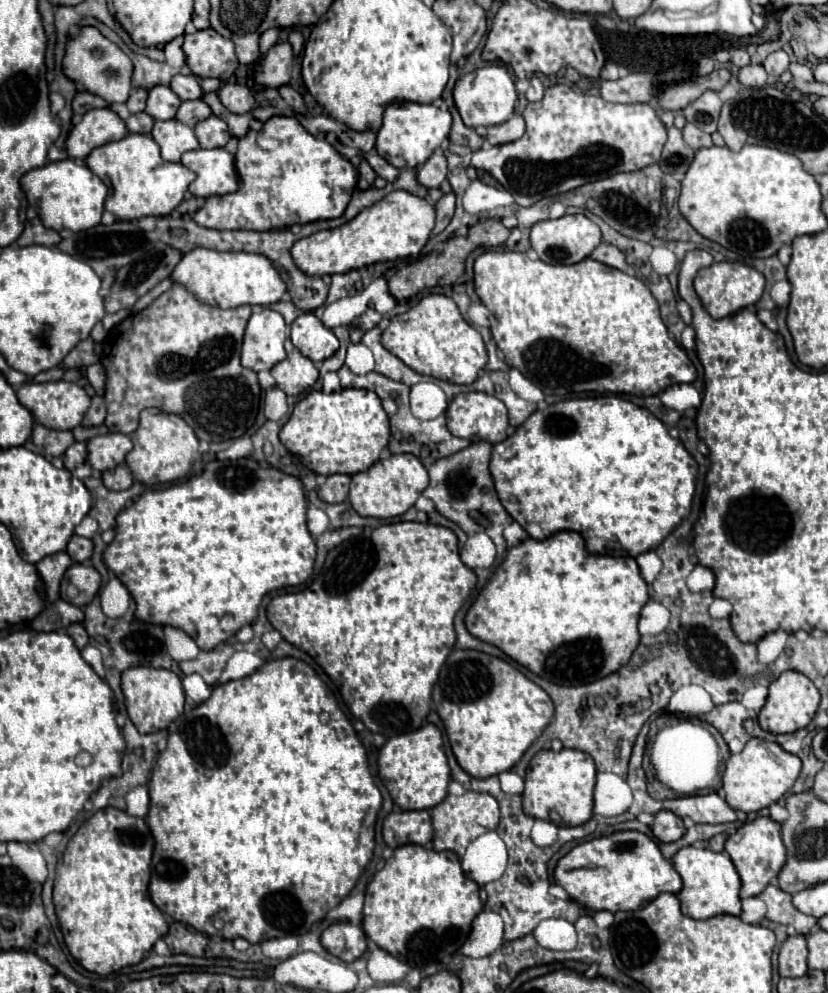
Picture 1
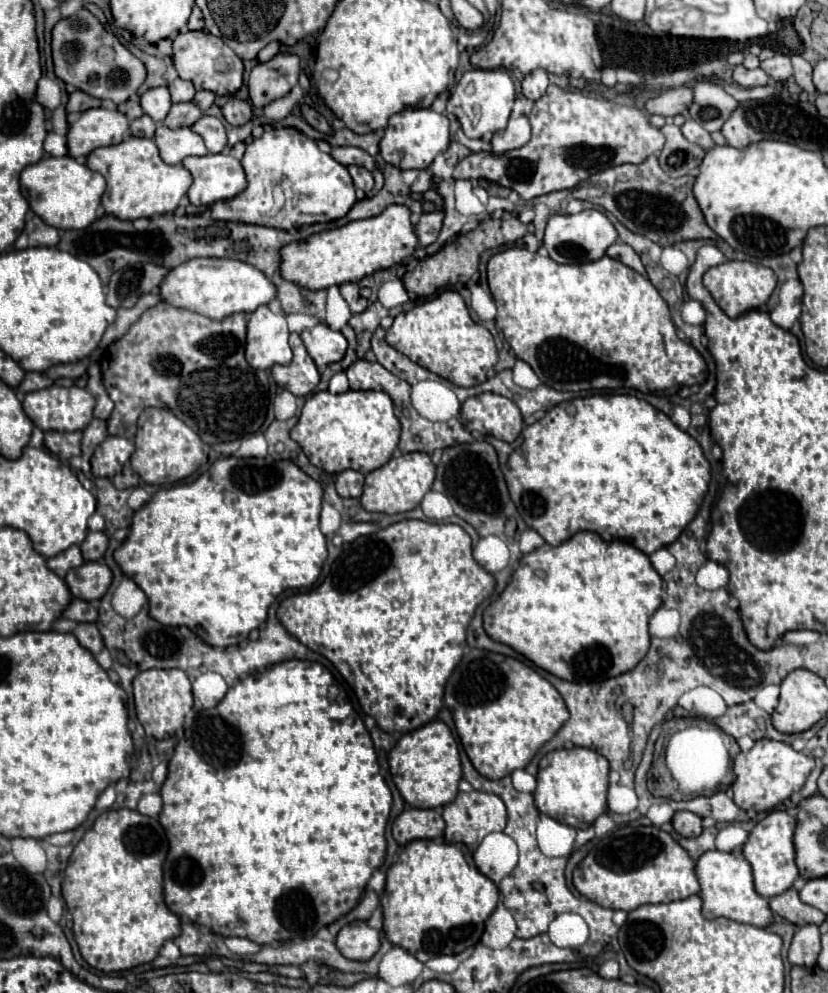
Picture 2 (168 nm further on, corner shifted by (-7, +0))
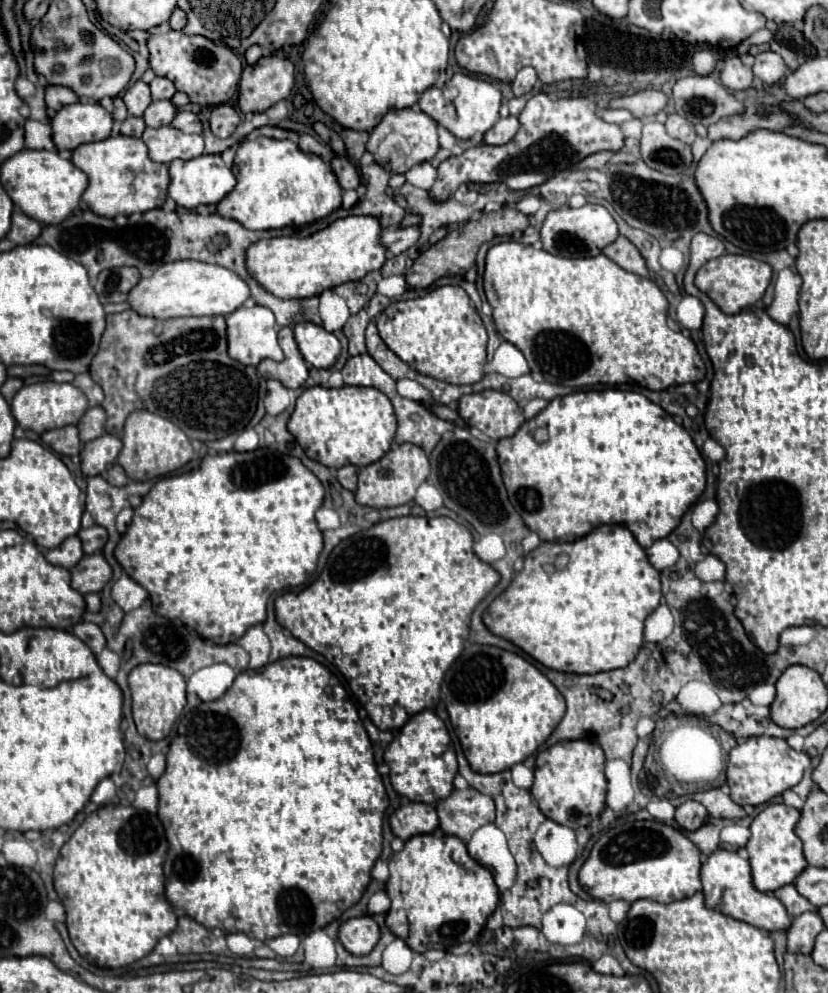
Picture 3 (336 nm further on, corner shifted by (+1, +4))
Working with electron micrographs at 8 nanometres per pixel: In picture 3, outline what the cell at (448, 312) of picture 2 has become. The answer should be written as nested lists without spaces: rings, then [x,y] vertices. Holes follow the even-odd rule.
[[[443,285],[433,291],[429,291],[425,297],[419,299],[407,299],[391,303],[377,321],[379,335],[383,337],[385,345],[401,357],[409,367],[417,369],[423,375],[455,383],[455,385],[473,385],[481,381],[485,375],[485,363],[487,363],[487,331],[477,315],[477,311],[471,307],[471,301],[467,293],[457,285]]]

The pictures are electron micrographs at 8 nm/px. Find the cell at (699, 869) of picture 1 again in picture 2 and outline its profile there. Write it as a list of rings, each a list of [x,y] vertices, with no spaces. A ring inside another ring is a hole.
[[[707,851],[697,861],[697,879],[701,885],[701,899],[703,899],[703,915],[707,919],[727,917],[739,923],[749,923],[755,927],[769,927],[773,923],[773,911],[769,901],[761,897],[753,887],[753,873],[747,859],[737,853],[723,853],[723,851]]]

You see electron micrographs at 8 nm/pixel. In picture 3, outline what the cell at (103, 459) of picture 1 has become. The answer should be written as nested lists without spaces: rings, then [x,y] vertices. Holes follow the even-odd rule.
[[[103,433],[95,441],[89,441],[81,451],[81,471],[83,475],[101,475],[117,459],[123,443],[119,437]]]

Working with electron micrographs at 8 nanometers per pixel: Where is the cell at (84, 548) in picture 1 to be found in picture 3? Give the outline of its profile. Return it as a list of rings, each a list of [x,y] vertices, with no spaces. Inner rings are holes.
[[[93,525],[93,527],[89,527],[89,529],[81,529],[81,531],[77,533],[77,537],[81,539],[83,551],[85,551],[87,555],[101,551],[103,545],[107,543],[107,531],[105,531],[101,525]]]

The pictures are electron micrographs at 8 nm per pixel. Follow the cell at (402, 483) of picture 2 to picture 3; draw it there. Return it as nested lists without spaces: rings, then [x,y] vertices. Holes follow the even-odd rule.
[[[403,443],[397,449],[391,449],[387,455],[383,455],[379,461],[363,467],[359,471],[359,485],[355,491],[355,501],[365,507],[399,507],[409,501],[413,501],[417,487],[427,479],[429,475],[429,459],[425,451],[417,445]]]

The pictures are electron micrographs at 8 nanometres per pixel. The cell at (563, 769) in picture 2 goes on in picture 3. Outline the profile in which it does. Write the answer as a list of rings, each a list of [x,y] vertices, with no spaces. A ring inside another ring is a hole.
[[[565,741],[557,743],[537,755],[535,761],[535,783],[531,795],[539,803],[541,813],[551,819],[579,829],[585,823],[591,823],[605,809],[605,789],[607,781],[603,775],[605,755],[603,749],[591,741]]]

